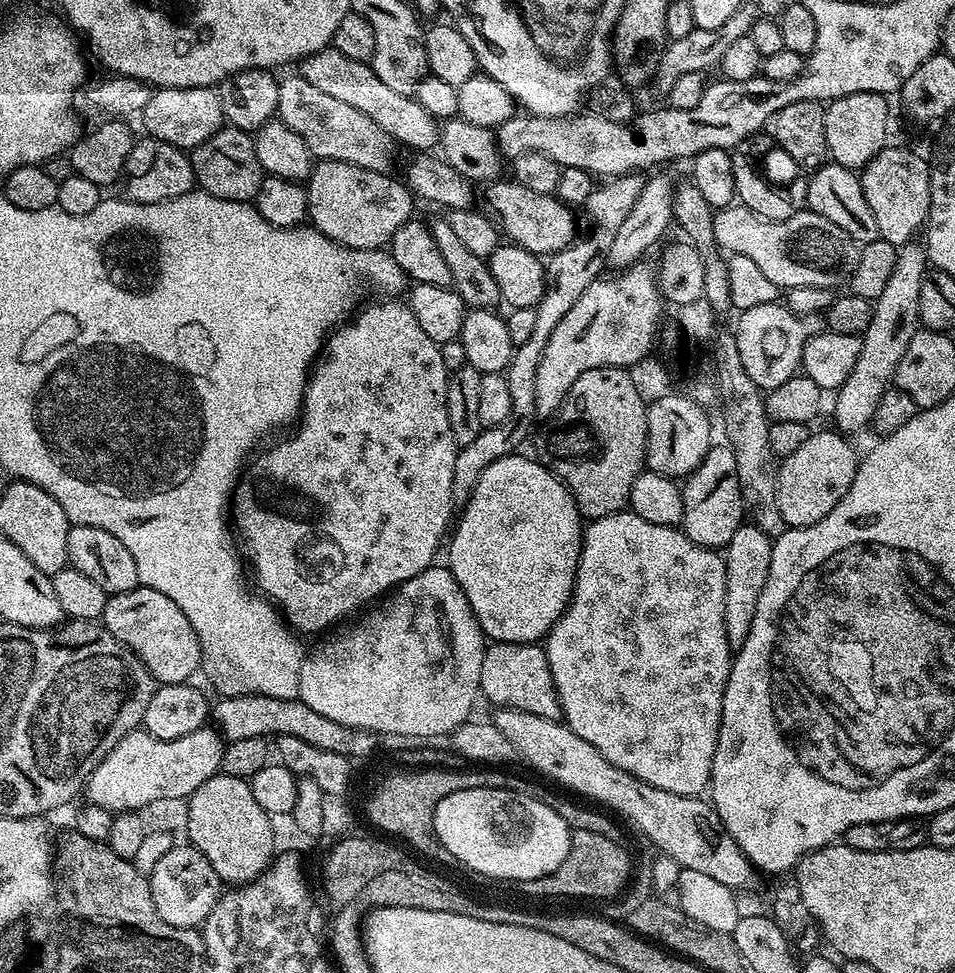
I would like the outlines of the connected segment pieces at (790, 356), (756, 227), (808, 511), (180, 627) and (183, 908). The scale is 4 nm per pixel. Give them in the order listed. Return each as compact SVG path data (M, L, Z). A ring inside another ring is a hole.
M776 301L743 309L732 330L748 377L764 392L776 389L799 371L806 342L821 332L804 315L793 316L782 304Z
M733 202L713 215L712 226L716 245L721 250L733 256L751 258L766 273L766 278L770 278L770 282L774 282L780 290L784 288L836 288L839 284L847 285L862 255L861 245L857 244L854 238L850 238L846 230L834 226L834 222L822 218L822 214L814 214L807 210L795 212L785 220L771 220L762 218L762 214L754 214L754 210L750 210L745 204Z
M813 431L799 450L779 461L776 470L777 502L787 527L805 528L822 522L854 482L858 452L856 456L855 450L844 441L847 439L839 431L831 431Z
M138 586L129 592L109 596L102 617L104 628L122 642L143 662L146 670L156 679L157 685L187 684L202 664L198 634L190 626L190 618L158 590Z
M191 846L172 847L150 874L150 883L154 906L162 922L170 922L175 928L199 929L222 895L222 881L218 874L214 874L214 866L210 866L202 853Z

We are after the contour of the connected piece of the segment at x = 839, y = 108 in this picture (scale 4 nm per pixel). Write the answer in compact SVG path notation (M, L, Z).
M863 92L862 94L846 94L837 100L827 101L824 110L826 122L826 146L831 163L840 164L843 168L862 170L889 143L888 140L888 100L883 92Z

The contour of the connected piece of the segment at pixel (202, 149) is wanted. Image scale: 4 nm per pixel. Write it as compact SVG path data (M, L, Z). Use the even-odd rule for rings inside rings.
M225 126L218 129L206 142L191 149L190 159L197 185L219 200L251 201L258 194L258 186L262 186L266 175L258 162L255 139L241 128Z

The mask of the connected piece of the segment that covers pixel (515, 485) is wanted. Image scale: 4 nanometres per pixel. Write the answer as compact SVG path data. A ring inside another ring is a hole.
M520 455L503 456L498 458L498 462L490 462L490 466L486 466L486 470L482 470L482 478L478 478L468 503L463 505L461 512L464 513L461 516L459 513L454 524L454 531L446 544L446 552L448 548L448 561L446 561L448 571L452 573L458 586L462 586L462 594L466 594L466 598L470 602L470 610L476 616L481 632L489 641L498 644L535 644L547 637L554 625L560 621L560 615L568 609L568 603L572 601L572 591L574 590L578 558L580 557L582 517L576 508L574 498L568 493L568 488L560 481L560 477L552 473L549 468L545 468L539 459L527 460L526 457Z

